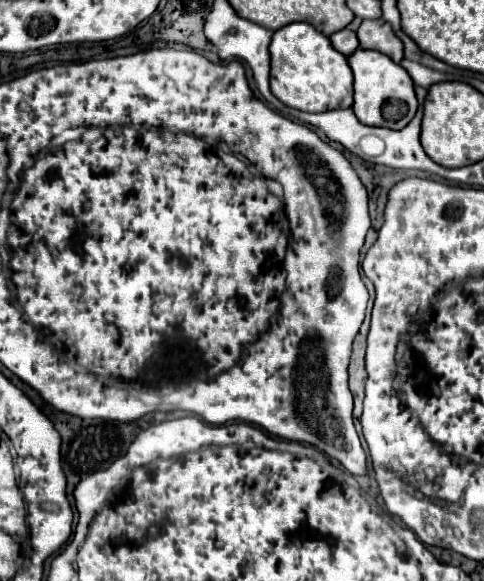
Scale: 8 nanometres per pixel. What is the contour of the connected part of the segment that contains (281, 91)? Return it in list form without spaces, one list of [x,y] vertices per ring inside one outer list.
[[[292,22],[272,36],[270,88],[286,106],[304,112],[328,112],[352,106],[352,70],[326,36],[306,22]]]

